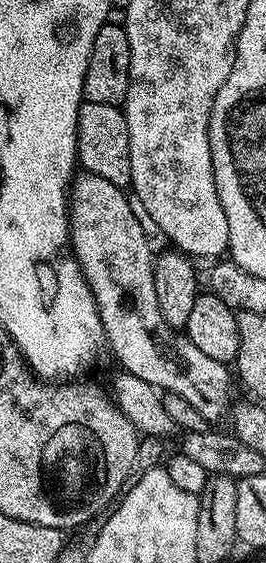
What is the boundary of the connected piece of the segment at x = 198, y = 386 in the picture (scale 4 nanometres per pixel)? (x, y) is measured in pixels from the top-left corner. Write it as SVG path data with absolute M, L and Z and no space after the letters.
M82 172L71 185L69 240L73 255L81 265L85 282L93 292L101 322L105 327L108 348L113 348L113 353L124 372L151 383L158 391L183 395L183 399L193 404L210 423L217 423L224 413L226 416L230 412L231 402L234 400L232 399L234 374L226 362L203 355L203 351L199 351L189 337L179 335L178 330L171 328L163 319L163 311L159 311L159 298L155 295L153 278L155 253L154 250L149 250L149 237L141 226L142 218L138 210L127 193L125 198L125 193L126 190L122 186L107 183L107 179L99 179L99 175L94 173Z

